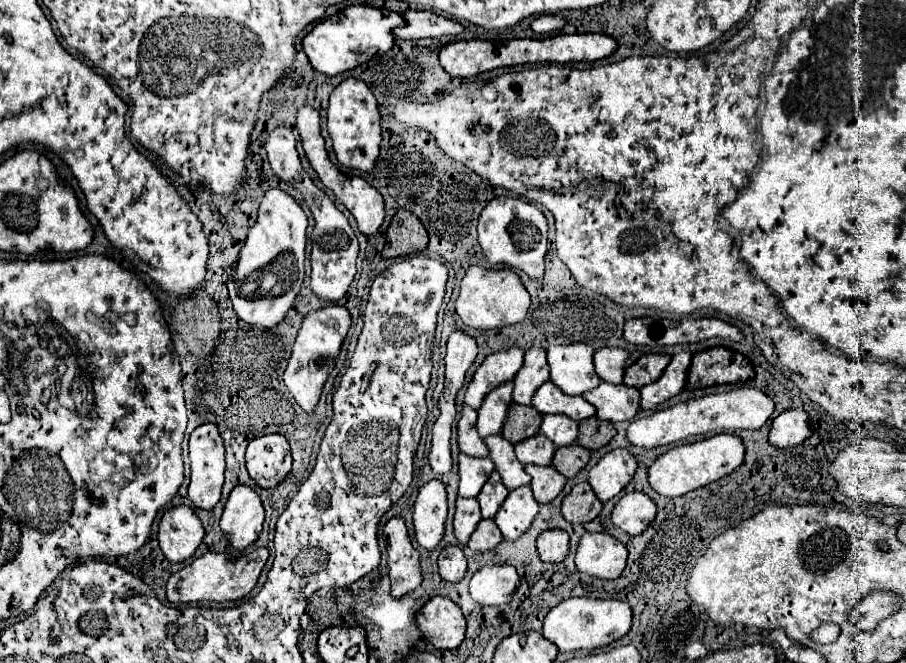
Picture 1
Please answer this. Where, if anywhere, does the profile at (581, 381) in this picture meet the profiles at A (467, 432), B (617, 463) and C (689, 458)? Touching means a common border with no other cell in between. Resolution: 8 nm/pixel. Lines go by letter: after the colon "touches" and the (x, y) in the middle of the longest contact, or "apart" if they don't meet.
A: apart
B: apart
C: apart

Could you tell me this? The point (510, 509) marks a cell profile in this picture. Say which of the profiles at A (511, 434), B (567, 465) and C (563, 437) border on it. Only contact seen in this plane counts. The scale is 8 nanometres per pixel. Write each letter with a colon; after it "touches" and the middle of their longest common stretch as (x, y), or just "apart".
A: apart
B: apart
C: apart

